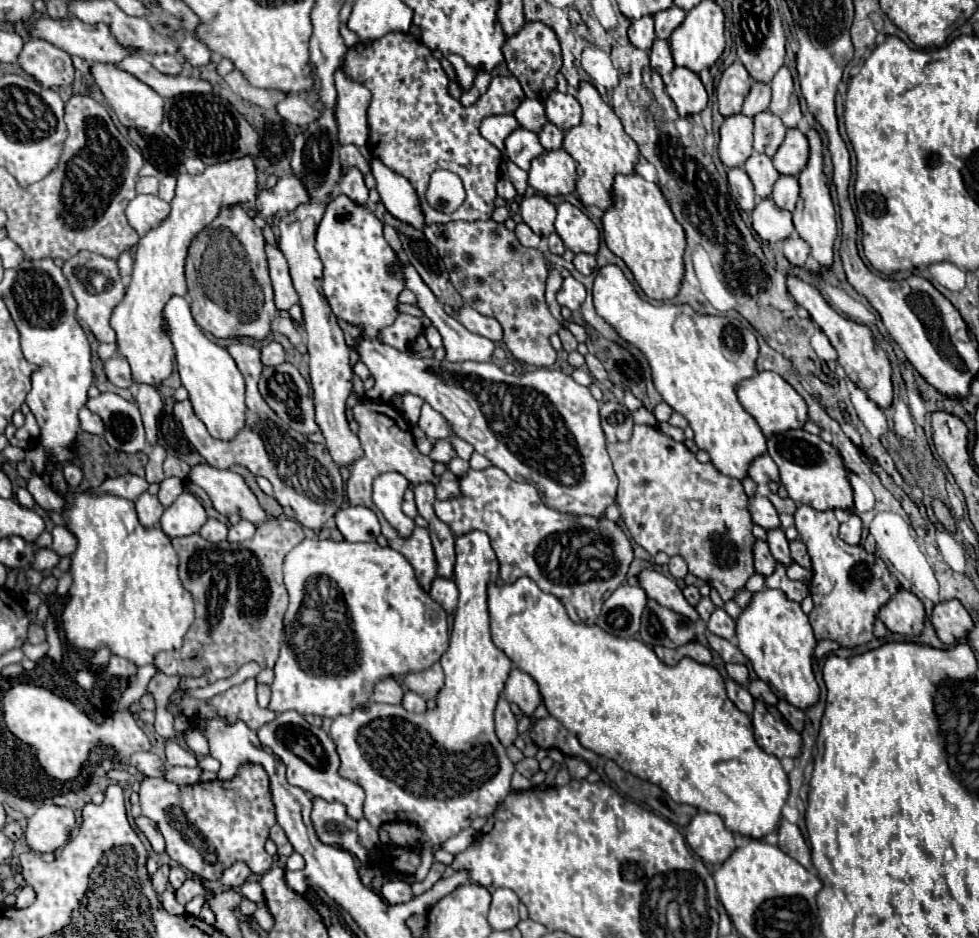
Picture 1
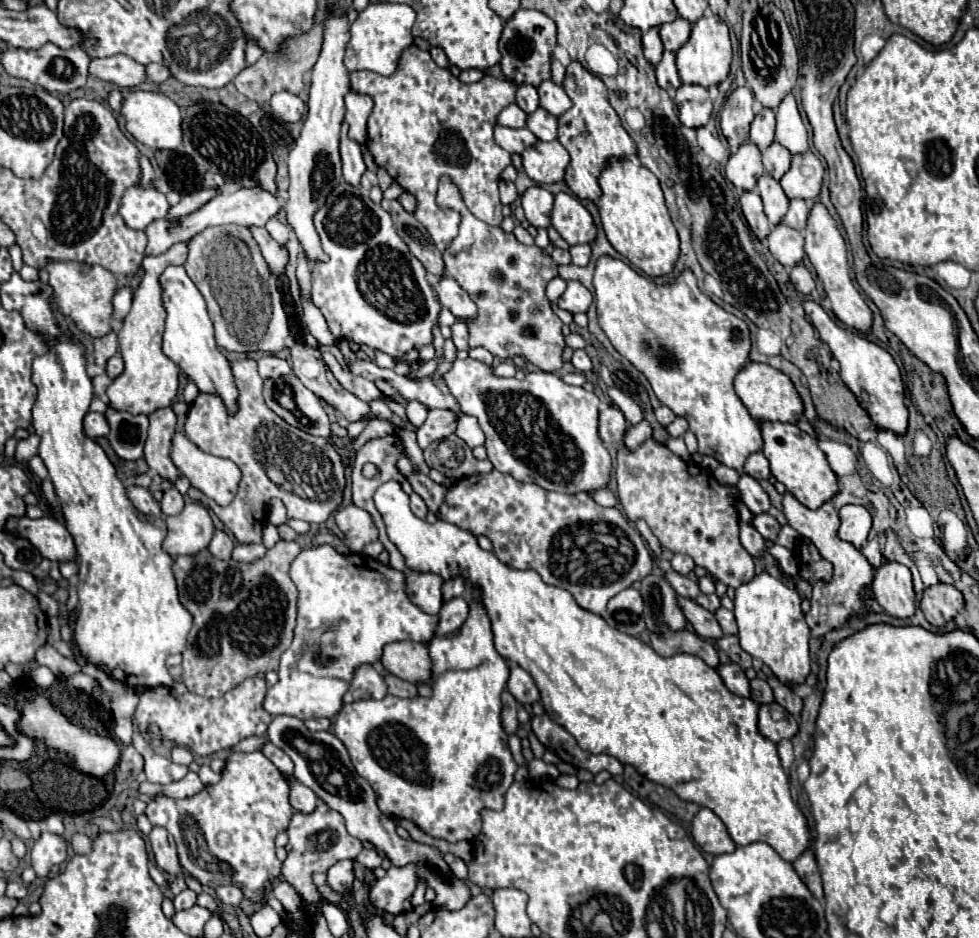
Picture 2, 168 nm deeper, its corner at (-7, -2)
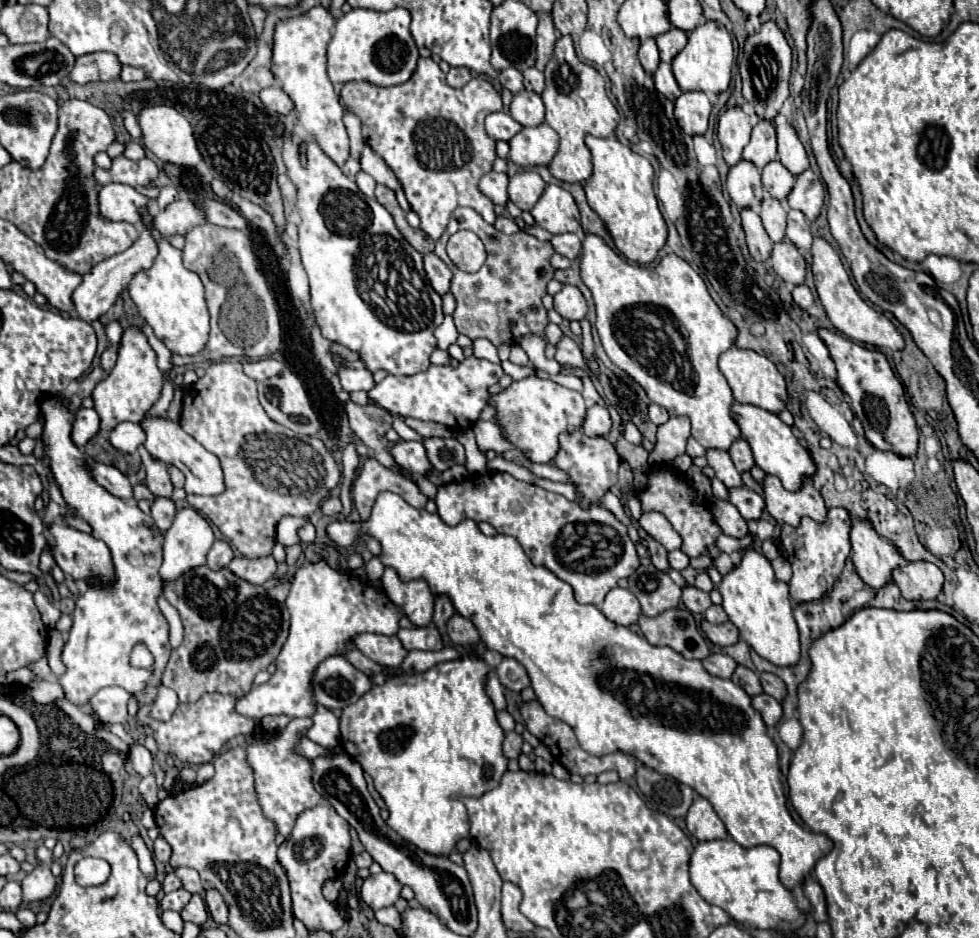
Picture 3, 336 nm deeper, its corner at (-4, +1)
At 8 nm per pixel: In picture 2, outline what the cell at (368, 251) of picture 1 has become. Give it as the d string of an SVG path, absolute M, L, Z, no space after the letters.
M338 183L324 205L314 213L314 227L322 241L322 251L330 261L312 265L312 291L310 297L314 305L322 311L334 337L352 339L358 345L368 345L370 349L388 353L392 357L402 357L410 349L422 349L430 345L434 335L432 329L438 323L440 303L434 289L426 281L424 265L410 253L408 245L396 233L392 217L376 205L368 193L350 183Z

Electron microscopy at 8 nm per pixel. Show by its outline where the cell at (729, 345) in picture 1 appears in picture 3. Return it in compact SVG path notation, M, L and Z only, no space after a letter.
M593 234L583 236L581 278L583 278L585 286L587 286L587 288L591 290L591 294L593 294L593 302L595 302L595 308L597 308L597 322L595 322L595 326L597 326L601 344L603 344L607 356L611 358L611 362L613 362L615 366L619 366L621 370L625 370L633 380L637 380L637 382L643 386L643 390L647 392L647 396L649 396L651 402L655 402L655 404L667 408L667 412L673 414L673 416L675 416L675 414L685 414L685 416L691 420L691 436L693 436L701 446L705 446L705 448L717 448L717 450L727 452L727 450L729 450L729 444L733 444L733 440L739 440L739 438L741 438L741 428L737 428L737 422L735 422L733 416L731 416L731 408L733 408L735 398L733 398L733 392L731 392L731 388L729 388L725 376L721 374L721 370L719 370L719 366L717 366L717 360L719 360L721 352L727 352L729 348L735 346L735 340L737 340L737 326L719 310L719 306L717 306L715 300L711 298L711 294L709 294L709 290L707 290L707 286L705 286L705 282L703 282L703 278L701 278L683 258L679 258L679 256L675 256L675 254L667 254L657 266L651 266L651 268L647 268L647 266L637 266L637 264L629 264L623 256L619 256L619 254L617 254L613 248L609 248L599 236L593 236Z

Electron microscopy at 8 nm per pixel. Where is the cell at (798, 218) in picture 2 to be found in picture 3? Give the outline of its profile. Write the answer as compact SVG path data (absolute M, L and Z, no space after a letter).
M789 210L789 216L787 216L787 238L797 248L809 250L811 240L813 240L813 234L811 234L811 228L809 228L809 220L805 220L805 214L803 212Z

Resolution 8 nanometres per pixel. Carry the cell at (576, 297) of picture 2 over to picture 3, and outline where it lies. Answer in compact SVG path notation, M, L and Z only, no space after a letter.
M565 284L555 294L555 310L565 320L583 320L585 314L587 314L587 300L583 298L583 294L577 286Z

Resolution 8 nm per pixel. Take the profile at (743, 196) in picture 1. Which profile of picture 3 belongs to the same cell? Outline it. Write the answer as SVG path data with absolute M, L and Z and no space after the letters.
M743 208L741 210L741 222L743 230L747 234L747 246L749 252L755 260L767 260L773 248L773 242L769 240L769 234L765 232L759 214L753 208Z

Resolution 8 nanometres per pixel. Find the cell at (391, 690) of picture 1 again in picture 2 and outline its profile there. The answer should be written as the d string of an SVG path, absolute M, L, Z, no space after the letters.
M360 665L354 671L350 681L350 689L344 695L344 703L360 701L360 699L382 699L386 695L384 679L372 665Z

